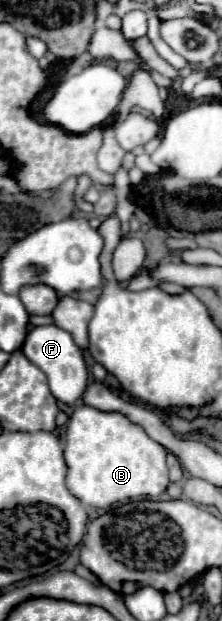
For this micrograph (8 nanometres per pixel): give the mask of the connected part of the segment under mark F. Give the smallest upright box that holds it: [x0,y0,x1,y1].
[22,324,88,404]

